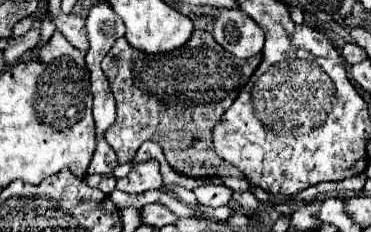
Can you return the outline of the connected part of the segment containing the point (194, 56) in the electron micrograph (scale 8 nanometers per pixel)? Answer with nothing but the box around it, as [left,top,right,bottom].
[102,31,262,177]

